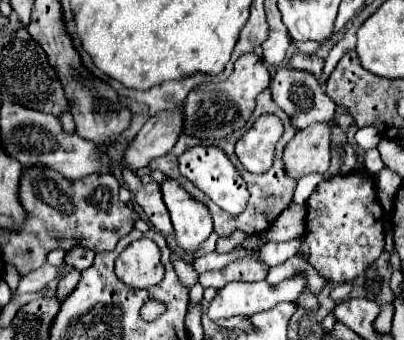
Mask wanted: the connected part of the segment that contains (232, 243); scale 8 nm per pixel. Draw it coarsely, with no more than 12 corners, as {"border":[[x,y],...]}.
{"border":[[232,235],[232,239],[218,239],[216,251],[230,253],[240,247],[246,235]]}

